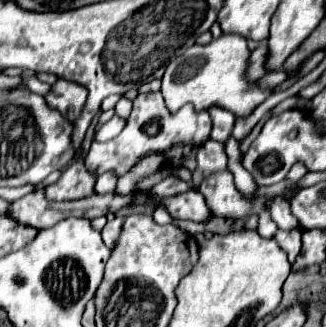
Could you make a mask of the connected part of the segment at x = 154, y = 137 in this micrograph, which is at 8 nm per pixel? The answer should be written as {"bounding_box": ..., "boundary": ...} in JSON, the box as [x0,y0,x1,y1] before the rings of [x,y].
{"bounding_box":[85,92,211,176],"boundary":[[[149,92],[149,94],[137,94],[133,100],[131,116],[127,118],[125,130],[111,138],[109,142],[97,142],[93,140],[87,156],[85,166],[93,170],[95,174],[103,174],[107,170],[115,170],[117,176],[123,176],[127,170],[131,170],[149,150],[167,150],[169,146],[177,142],[185,144],[201,144],[211,134],[211,118],[205,110],[195,110],[193,106],[183,106],[177,114],[171,114],[163,102],[161,92]]]}

